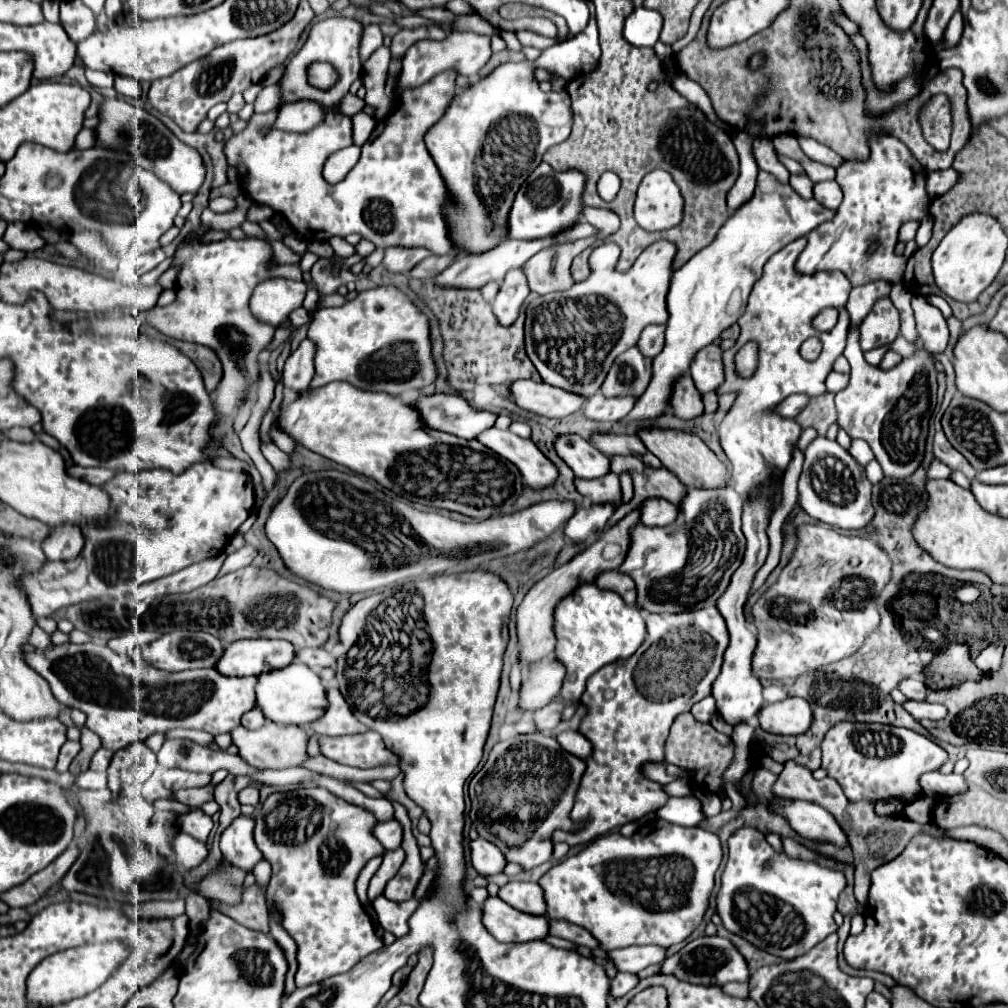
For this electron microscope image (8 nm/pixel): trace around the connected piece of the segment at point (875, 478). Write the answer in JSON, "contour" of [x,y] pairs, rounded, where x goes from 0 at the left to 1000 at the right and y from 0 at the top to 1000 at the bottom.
{"contour":[[[864,456],[864,458],[858,462],[858,468],[860,468],[860,474],[864,476],[864,480],[870,480],[870,478],[874,478],[874,476],[876,476],[874,462],[872,462],[868,456]]]}

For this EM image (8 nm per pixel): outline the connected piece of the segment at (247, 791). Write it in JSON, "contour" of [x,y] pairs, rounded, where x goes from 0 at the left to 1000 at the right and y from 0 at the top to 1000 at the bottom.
{"contour":[[[245,780],[237,786],[237,796],[239,798],[255,798],[257,796],[257,782],[255,780]]]}

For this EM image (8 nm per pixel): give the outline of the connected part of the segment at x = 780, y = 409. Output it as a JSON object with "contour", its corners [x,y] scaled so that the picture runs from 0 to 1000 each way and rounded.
{"contour":[[[787,391],[787,393],[779,395],[779,397],[771,403],[771,411],[775,411],[777,415],[789,415],[791,409],[795,409],[795,405],[799,405],[801,399],[803,399],[803,393]]]}

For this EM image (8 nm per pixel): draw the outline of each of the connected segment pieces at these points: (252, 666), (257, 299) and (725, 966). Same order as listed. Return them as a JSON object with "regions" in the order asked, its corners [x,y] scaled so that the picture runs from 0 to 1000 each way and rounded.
{"regions":[[[[235,635],[223,643],[215,665],[223,671],[259,671],[293,657],[293,641],[285,635]]],[[[265,278],[257,282],[249,294],[249,310],[271,323],[285,317],[287,310],[301,302],[305,290],[303,280]]],[[[695,929],[695,931],[686,933],[672,946],[664,948],[658,954],[656,962],[660,966],[672,968],[674,972],[680,972],[686,976],[697,976],[697,978],[717,978],[721,974],[743,972],[741,952],[735,948],[735,944],[729,940],[729,937],[723,931],[715,931],[715,929]]]]}

